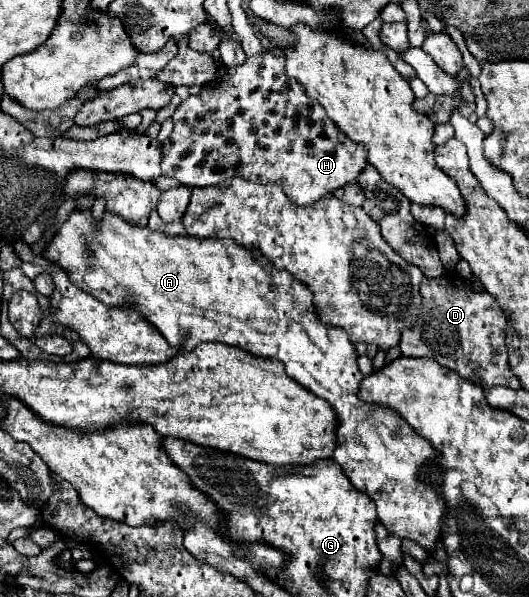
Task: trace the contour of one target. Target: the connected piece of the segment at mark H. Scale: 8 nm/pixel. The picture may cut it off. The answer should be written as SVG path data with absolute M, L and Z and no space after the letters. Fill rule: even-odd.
M271 53L247 57L239 67L221 67L209 85L203 85L201 93L185 99L173 115L173 131L161 145L161 169L165 177L171 177L187 187L209 187L223 183L231 177L243 177L251 183L279 185L299 205L313 205L321 197L333 195L341 185L353 183L357 173L367 165L365 147L349 141L333 121L329 121L325 109L317 101L309 99L297 81L285 77L285 59Z

